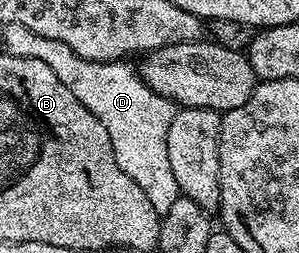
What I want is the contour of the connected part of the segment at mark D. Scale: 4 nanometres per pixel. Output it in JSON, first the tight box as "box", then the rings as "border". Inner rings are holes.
{"box":[82,61,181,217],"border":[[[90,61],[90,73],[86,73],[86,81],[82,81],[82,89],[86,89],[86,101],[84,107],[96,115],[104,129],[108,131],[108,137],[112,142],[113,155],[116,156],[116,163],[134,182],[140,184],[141,190],[149,198],[154,199],[154,206],[161,217],[166,214],[176,199],[181,196],[179,185],[172,171],[172,163],[168,158],[168,129],[172,125],[172,119],[177,113],[177,106],[158,92],[152,91],[145,80],[141,78],[139,70],[121,62]]]}

